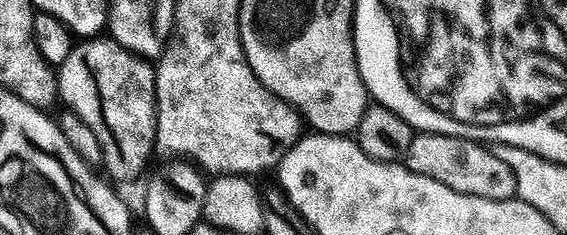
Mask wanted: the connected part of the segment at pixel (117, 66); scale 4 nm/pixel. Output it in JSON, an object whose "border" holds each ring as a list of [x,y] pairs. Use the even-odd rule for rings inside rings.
{"border":[[[96,36],[72,45],[69,56],[57,67],[57,81],[58,97],[62,101],[64,98],[79,119],[93,128],[101,144],[102,165],[107,166],[108,172],[119,182],[137,177],[153,158],[155,148],[155,66],[148,59],[127,51],[112,37]]]}

